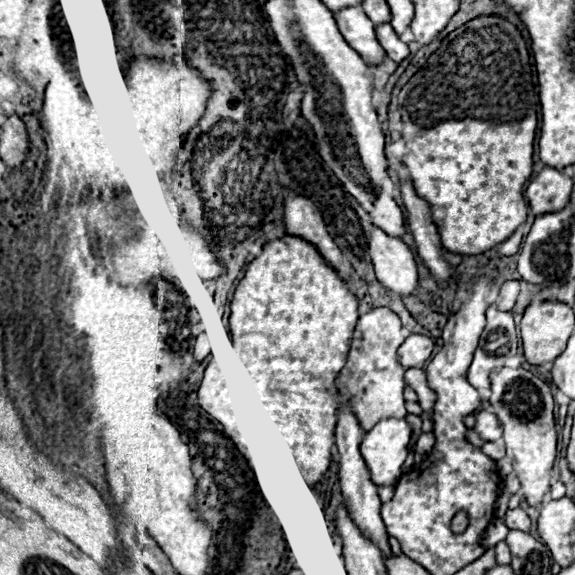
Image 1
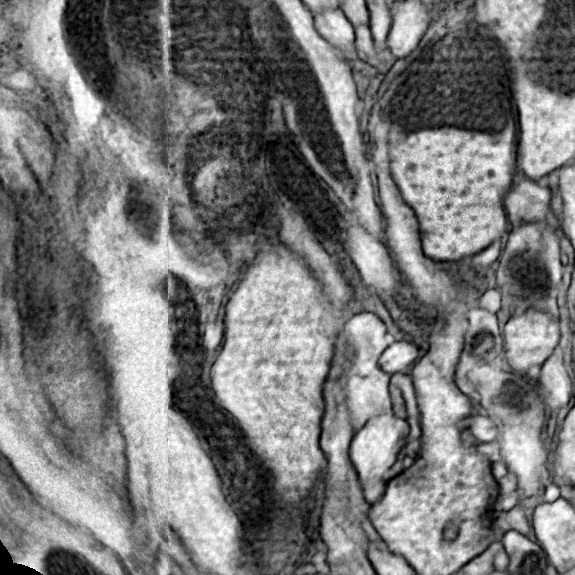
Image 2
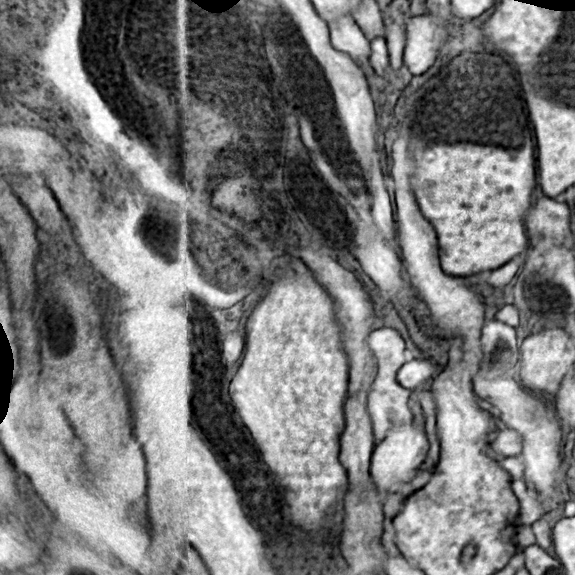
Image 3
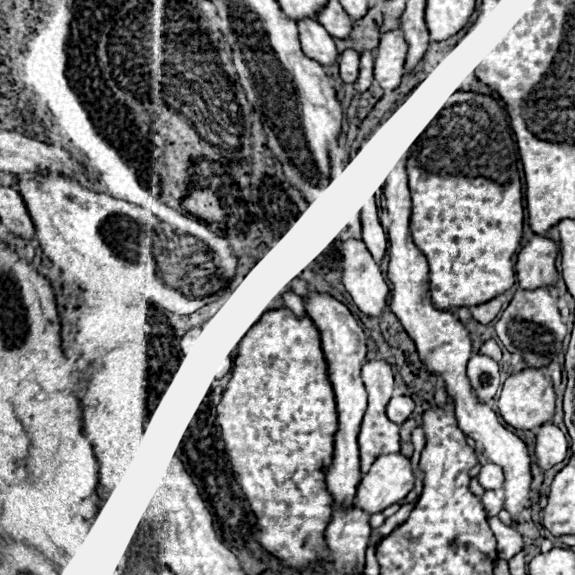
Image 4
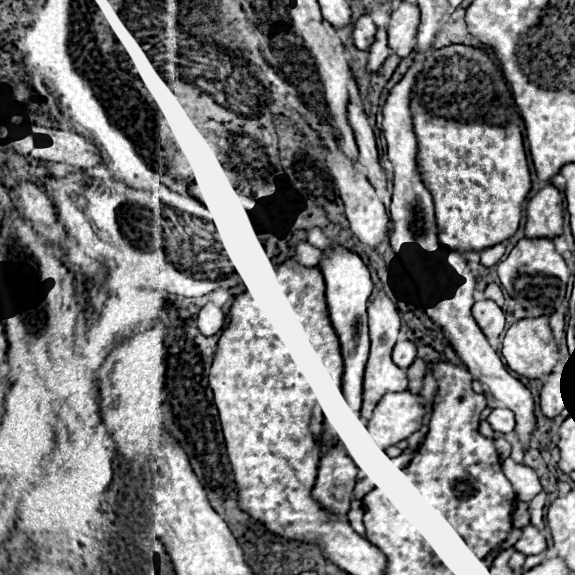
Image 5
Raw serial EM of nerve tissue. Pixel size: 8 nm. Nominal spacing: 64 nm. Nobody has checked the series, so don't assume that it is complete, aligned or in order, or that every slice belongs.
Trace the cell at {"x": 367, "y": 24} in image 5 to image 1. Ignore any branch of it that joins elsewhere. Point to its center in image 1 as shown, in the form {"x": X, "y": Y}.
{"x": 397, "y": 50}

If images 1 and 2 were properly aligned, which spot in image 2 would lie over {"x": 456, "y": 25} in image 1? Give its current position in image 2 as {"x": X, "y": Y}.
{"x": 436, "y": 32}

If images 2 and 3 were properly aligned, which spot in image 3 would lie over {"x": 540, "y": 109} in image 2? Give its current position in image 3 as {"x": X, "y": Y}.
{"x": 557, "y": 124}

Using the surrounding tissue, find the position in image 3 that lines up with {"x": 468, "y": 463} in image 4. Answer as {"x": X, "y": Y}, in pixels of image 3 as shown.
{"x": 487, "y": 428}

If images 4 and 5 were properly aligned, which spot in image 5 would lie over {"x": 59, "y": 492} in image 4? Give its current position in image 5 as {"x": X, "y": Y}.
{"x": 81, "y": 486}

